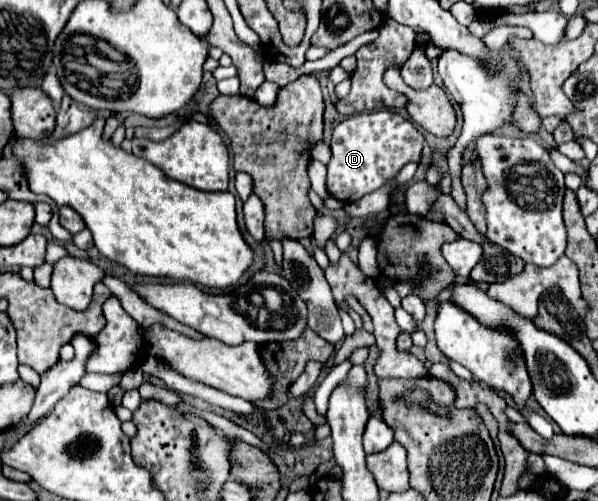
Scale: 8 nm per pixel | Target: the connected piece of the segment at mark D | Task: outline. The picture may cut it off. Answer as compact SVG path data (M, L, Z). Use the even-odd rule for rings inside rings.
M377 110L345 118L335 126L331 138L331 160L327 164L327 192L349 204L381 188L407 162L419 162L423 150L421 132L395 110Z

